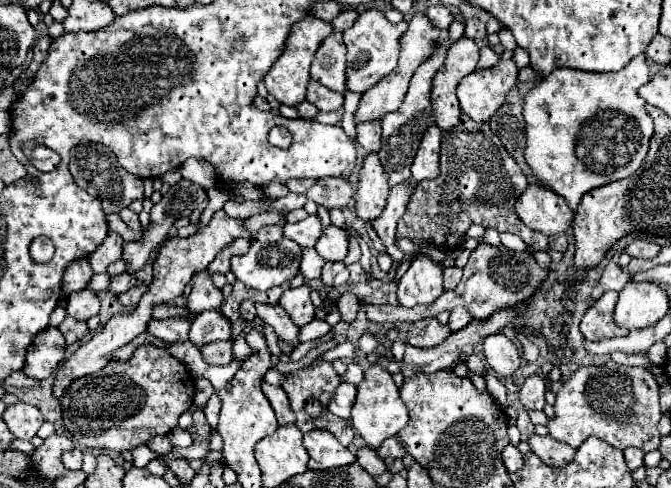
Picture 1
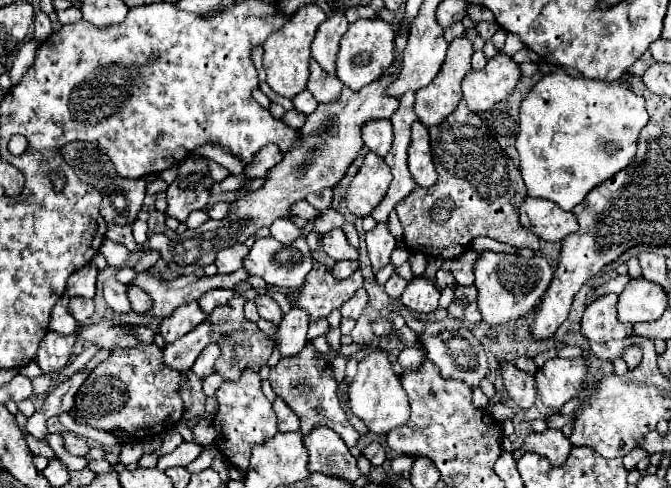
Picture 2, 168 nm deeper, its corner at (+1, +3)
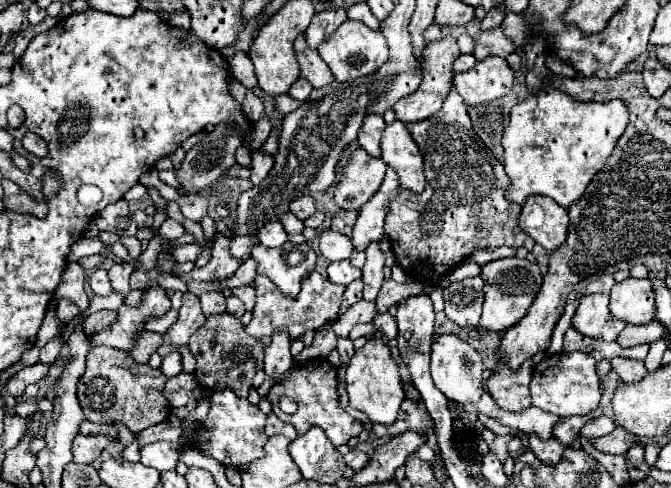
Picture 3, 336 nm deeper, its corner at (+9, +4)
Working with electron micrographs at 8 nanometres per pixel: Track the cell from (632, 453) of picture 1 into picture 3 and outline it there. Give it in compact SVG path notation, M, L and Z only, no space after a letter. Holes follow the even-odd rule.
M633 445L633 447L627 451L625 459L627 459L627 463L629 463L631 467L643 467L643 445Z

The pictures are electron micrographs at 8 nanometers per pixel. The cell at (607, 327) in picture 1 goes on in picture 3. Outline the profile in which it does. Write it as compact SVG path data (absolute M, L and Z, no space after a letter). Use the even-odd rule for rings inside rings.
M585 295L573 317L573 327L585 337L615 341L623 331L625 321L609 313L609 295Z

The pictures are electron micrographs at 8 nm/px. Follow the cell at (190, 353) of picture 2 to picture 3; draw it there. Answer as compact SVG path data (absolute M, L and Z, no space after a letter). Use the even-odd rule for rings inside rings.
M171 351L169 355L165 355L163 361L161 361L161 371L167 377L173 377L173 375L181 373L181 353L179 351Z

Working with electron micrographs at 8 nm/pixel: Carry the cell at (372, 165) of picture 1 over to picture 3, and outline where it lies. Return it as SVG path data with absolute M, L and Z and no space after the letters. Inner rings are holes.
M363 149L351 153L343 179L335 187L335 203L347 211L359 211L383 183L387 165L381 159L369 157Z

